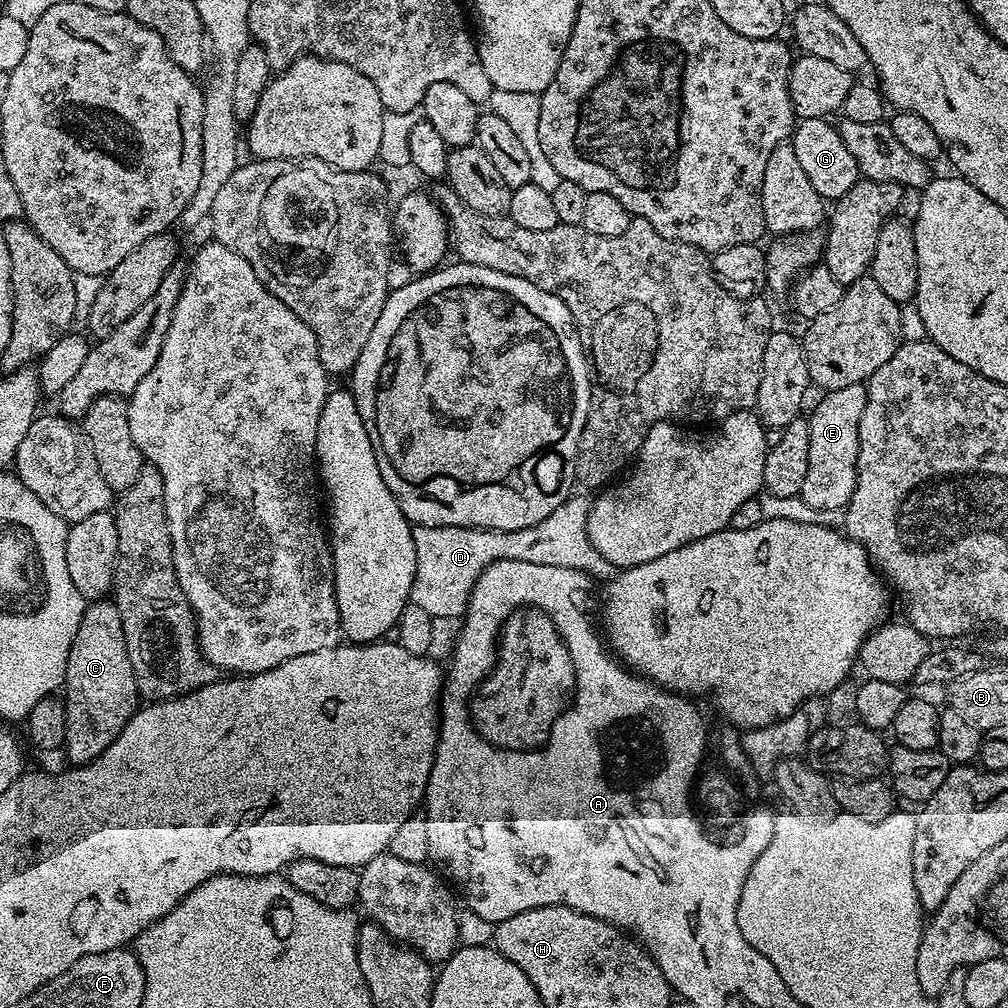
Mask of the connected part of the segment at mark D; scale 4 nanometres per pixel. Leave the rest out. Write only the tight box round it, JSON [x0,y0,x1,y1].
[411,494,613,621]

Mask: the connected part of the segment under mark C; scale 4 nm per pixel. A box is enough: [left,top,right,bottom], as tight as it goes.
[62,599,142,765]

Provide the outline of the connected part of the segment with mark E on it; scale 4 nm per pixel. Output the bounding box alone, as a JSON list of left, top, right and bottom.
[800,384,867,513]

